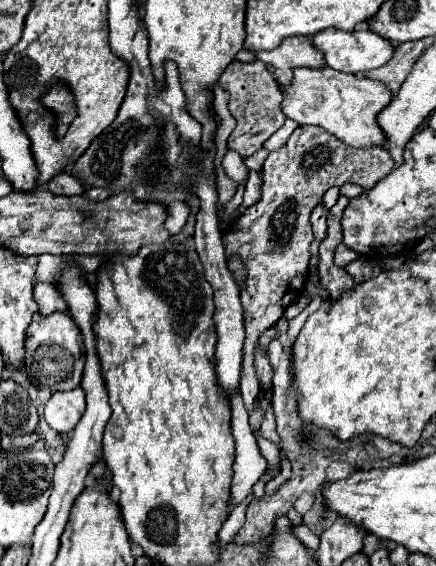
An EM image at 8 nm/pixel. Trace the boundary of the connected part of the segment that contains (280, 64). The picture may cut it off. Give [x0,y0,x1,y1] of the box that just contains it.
[257,36,325,84]

